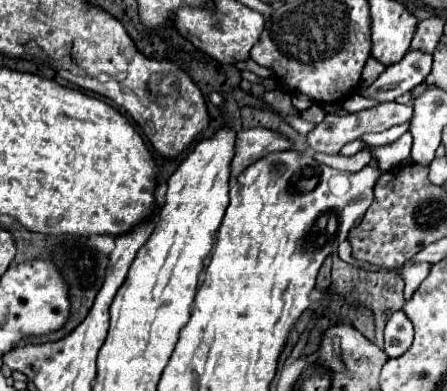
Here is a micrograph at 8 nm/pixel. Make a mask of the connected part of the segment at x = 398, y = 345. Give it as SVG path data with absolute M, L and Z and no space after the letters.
M395 311L385 327L385 353L389 357L399 357L413 341L413 323L407 319L405 311Z

